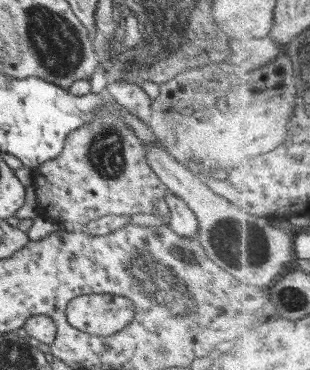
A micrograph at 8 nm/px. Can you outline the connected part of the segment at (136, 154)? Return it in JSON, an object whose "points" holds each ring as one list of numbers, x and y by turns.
{"points":[[104,103,103,111,83,127,71,131,63,143,60,153,51,160,36,166,32,170,31,184,36,193,35,212,46,218,59,218,75,224,87,224,101,216,130,217,132,214,149,214,154,212,153,205,164,196,166,186,157,178,146,161,145,148,133,131,119,117,120,108,113,103]]}

